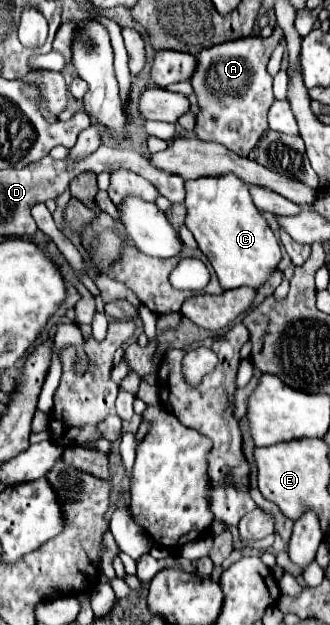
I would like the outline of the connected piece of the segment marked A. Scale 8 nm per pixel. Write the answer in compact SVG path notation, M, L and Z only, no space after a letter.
M280 25L274 27L274 33L268 39L246 37L220 43L216 47L204 49L196 57L196 69L192 75L194 95L198 97L200 113L196 117L196 135L202 141L216 141L226 145L240 157L256 147L260 137L268 131L268 109L274 103L272 77L266 71L274 47L284 39Z

